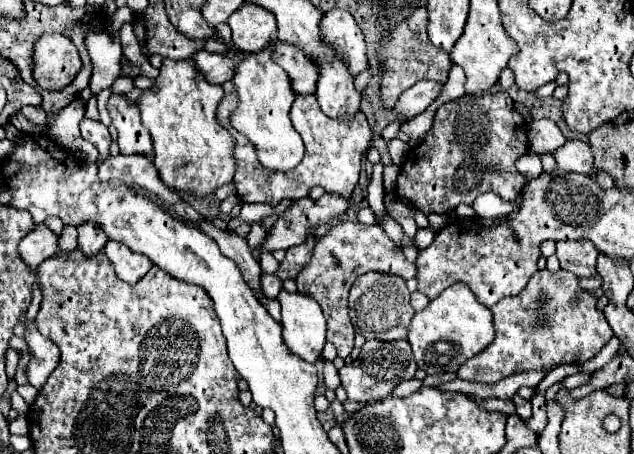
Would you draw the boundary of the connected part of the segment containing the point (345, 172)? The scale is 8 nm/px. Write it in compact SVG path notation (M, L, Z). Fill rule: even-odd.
M236 93L224 95L224 99L218 105L216 119L234 137L234 161L236 161L234 185L236 185L238 197L244 203L270 203L270 205L276 207L282 199L306 197L310 193L310 189L316 187L316 185L324 187L326 193L338 193L340 197L350 197L352 195L352 191L358 183L358 177L360 177L362 155L366 153L368 143L372 139L372 129L370 129L366 117L362 115L362 111L348 123L332 121L330 117L326 117L322 113L320 105L316 105L314 95L296 95L296 101L292 105L290 115L292 115L294 129L304 139L306 155L296 169L282 173L282 171L264 169L256 161L256 153L254 153L252 145L248 145L248 141L244 141L244 137L240 137L240 133L236 133L236 129L234 131L228 129L228 117L230 117L234 107L236 107Z

